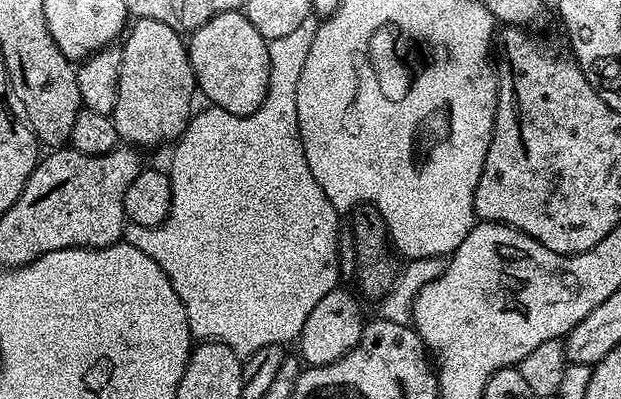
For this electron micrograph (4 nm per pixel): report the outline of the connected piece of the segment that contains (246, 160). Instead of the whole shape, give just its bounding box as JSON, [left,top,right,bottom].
[124,17,339,356]

